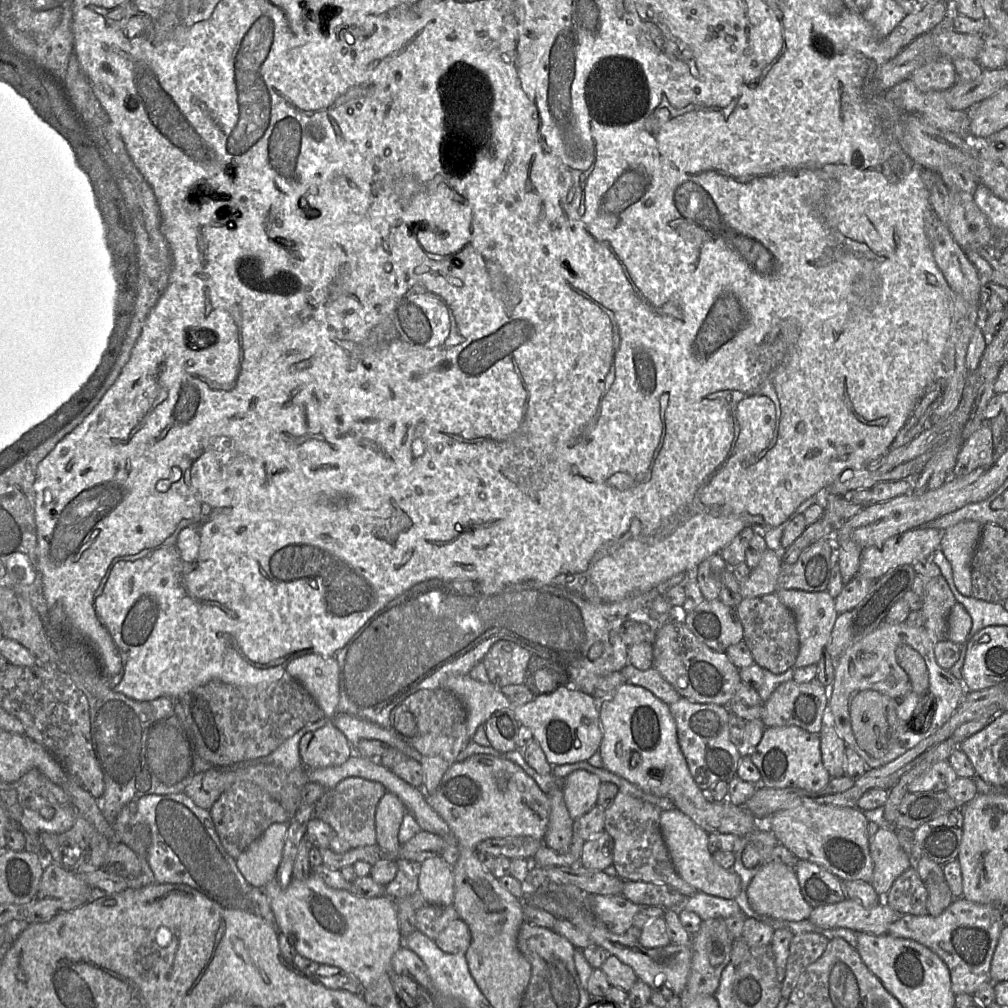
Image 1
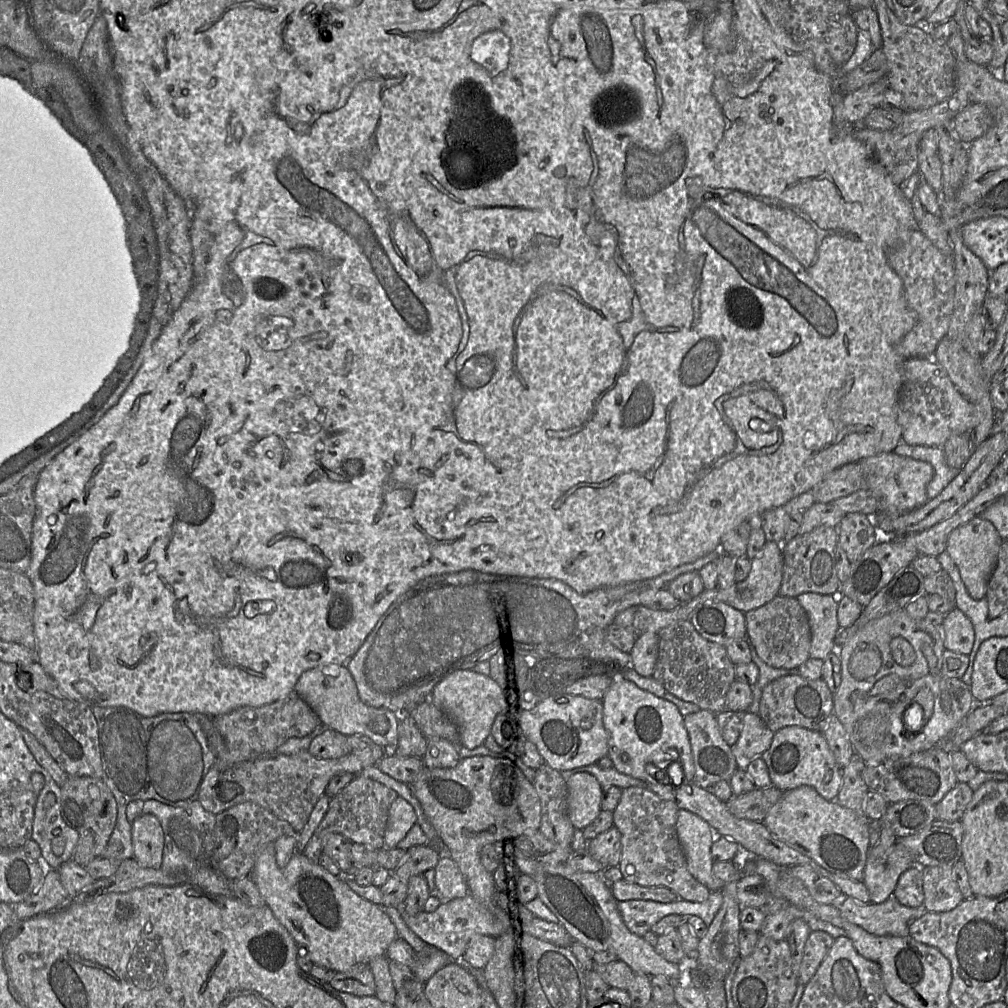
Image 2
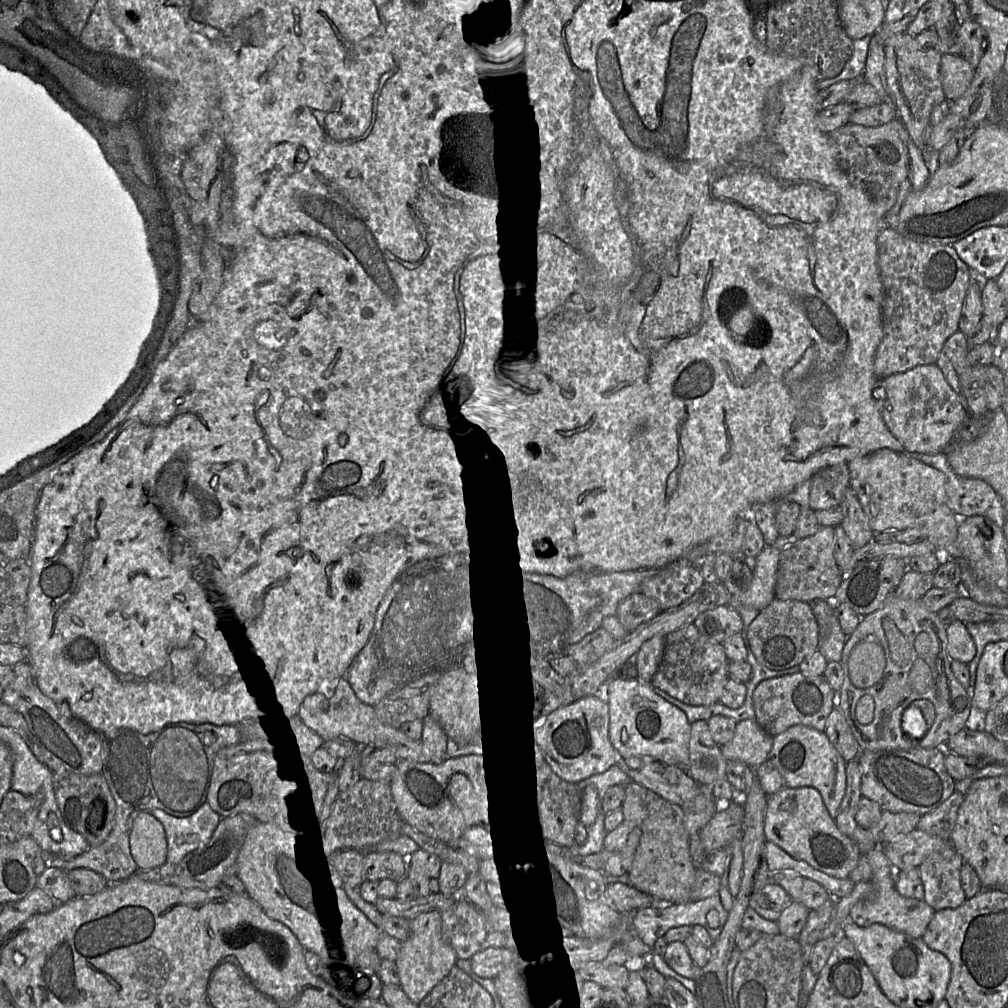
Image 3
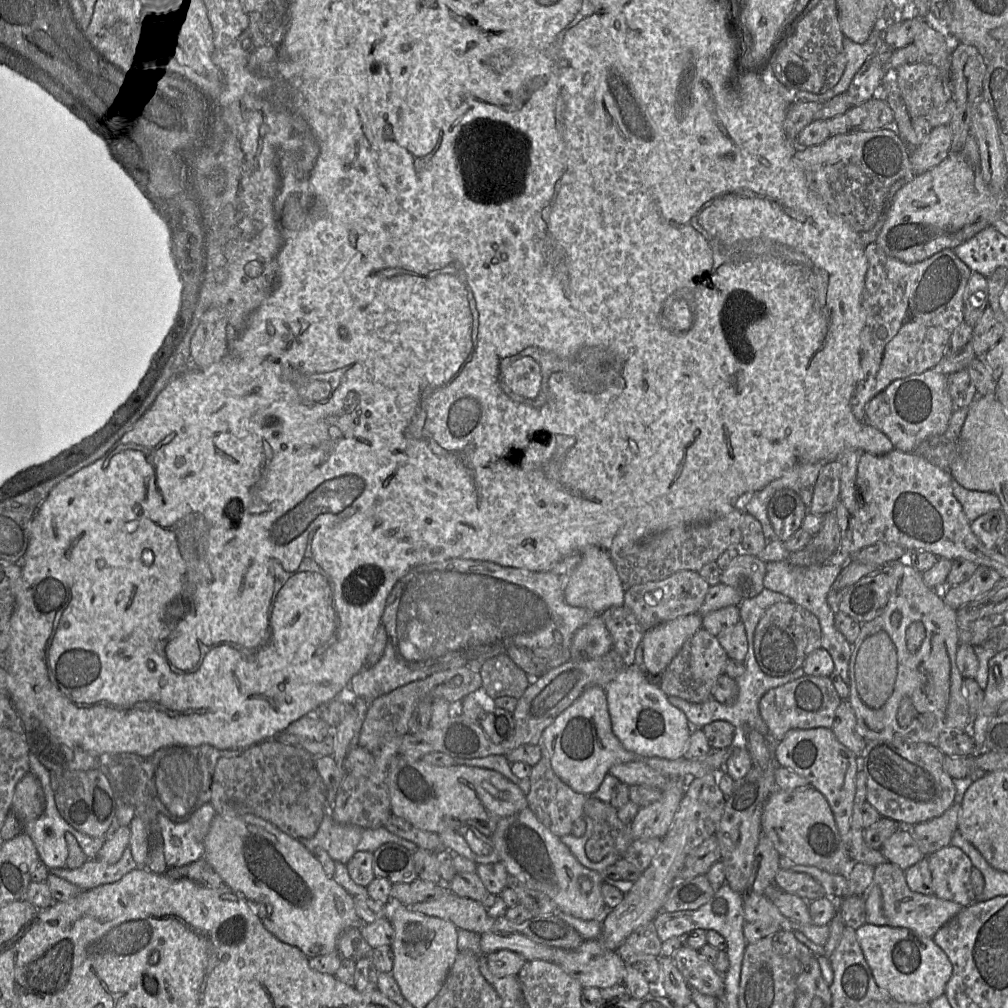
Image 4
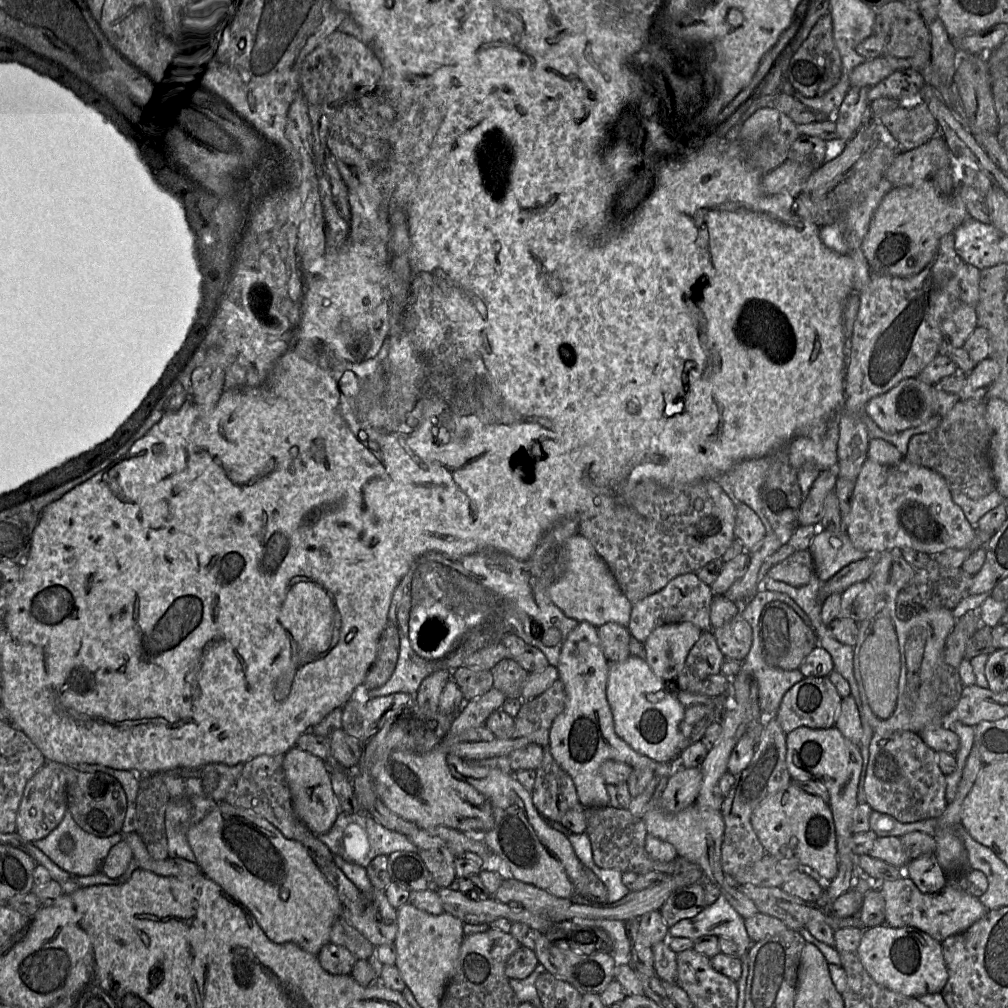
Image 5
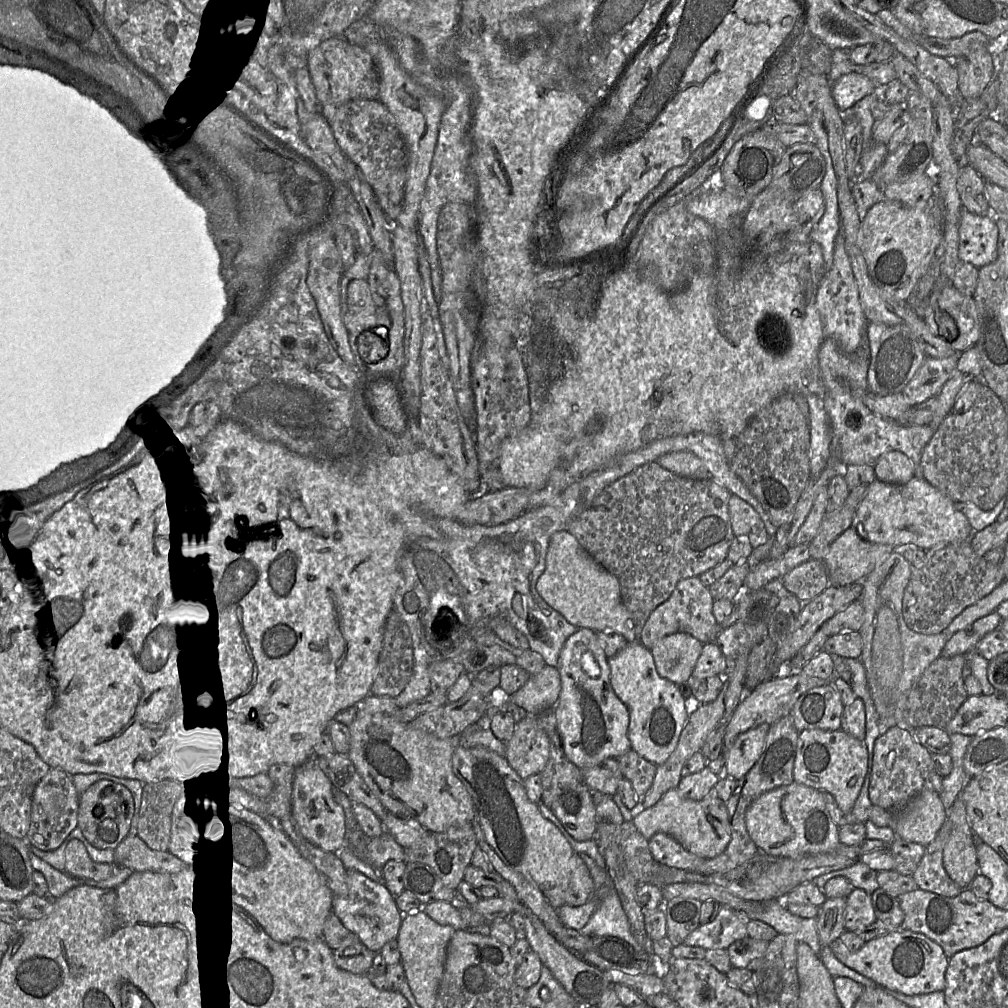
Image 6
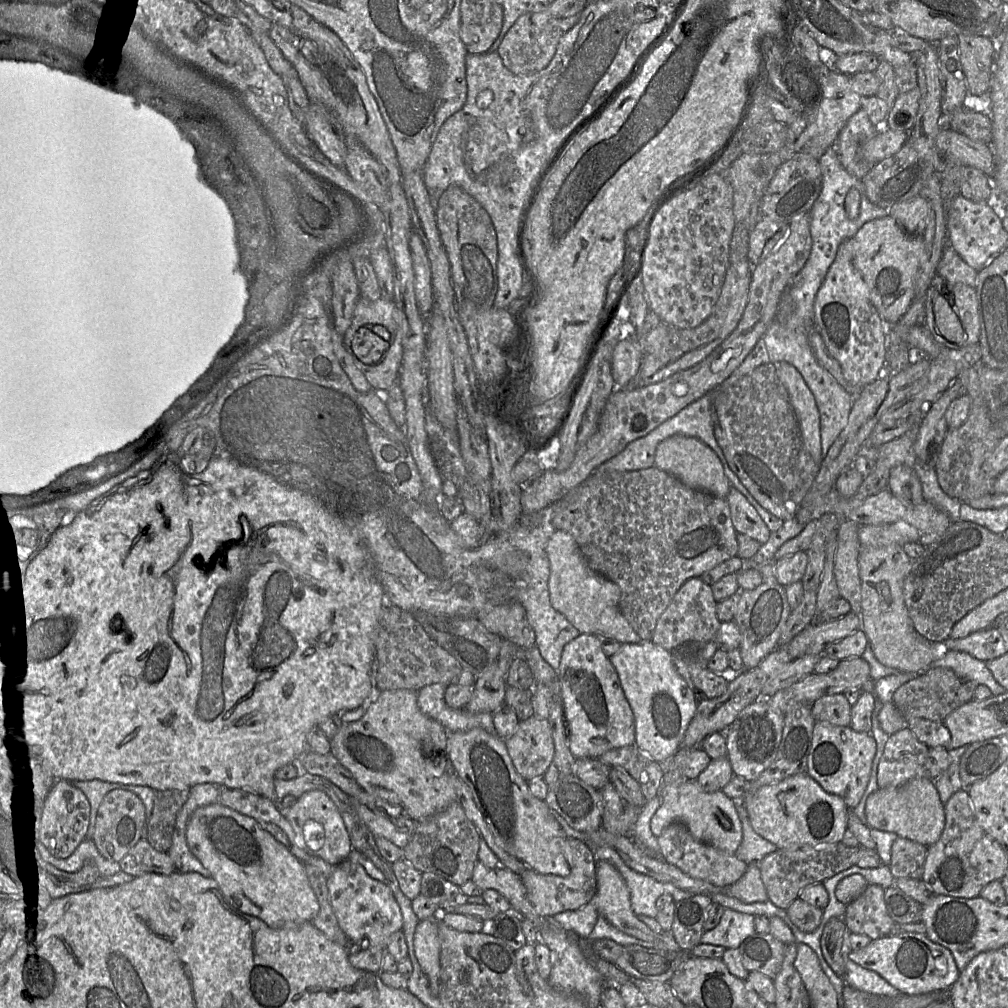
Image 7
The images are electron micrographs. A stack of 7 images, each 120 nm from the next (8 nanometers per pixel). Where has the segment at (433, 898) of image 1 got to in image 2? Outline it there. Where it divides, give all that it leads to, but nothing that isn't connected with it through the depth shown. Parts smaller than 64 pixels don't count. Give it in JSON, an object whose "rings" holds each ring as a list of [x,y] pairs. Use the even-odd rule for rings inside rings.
{"rings":[[[448,853],[439,857],[434,871],[433,895],[441,901],[450,901],[468,895],[467,883]]]}

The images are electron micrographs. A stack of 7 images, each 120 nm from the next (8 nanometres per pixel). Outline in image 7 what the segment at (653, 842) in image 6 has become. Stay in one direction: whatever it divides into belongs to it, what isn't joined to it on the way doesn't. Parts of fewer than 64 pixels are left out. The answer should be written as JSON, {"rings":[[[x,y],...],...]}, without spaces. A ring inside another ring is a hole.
{"rings":[[[673,822],[657,837],[660,856],[668,863],[676,866],[685,874],[721,888],[728,888],[736,883],[745,873],[747,865],[735,854],[728,854],[709,844],[703,843],[690,833],[685,824]]]}

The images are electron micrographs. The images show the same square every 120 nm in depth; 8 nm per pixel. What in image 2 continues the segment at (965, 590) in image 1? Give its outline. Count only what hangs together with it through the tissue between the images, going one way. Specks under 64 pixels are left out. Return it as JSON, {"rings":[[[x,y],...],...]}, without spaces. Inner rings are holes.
{"rings":[[[980,516],[958,526],[947,538],[946,551],[958,567],[969,595],[975,600],[982,599],[986,595],[988,582],[996,567],[1002,541],[995,526]]]}

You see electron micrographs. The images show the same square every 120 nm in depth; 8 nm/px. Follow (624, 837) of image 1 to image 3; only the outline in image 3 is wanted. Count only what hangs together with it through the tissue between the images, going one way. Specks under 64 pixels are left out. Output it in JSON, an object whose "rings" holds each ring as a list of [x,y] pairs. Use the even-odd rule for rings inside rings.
{"rings":[[[633,781],[625,786],[621,808],[624,820],[635,823],[642,830],[632,866],[628,871],[630,885],[651,895],[658,904],[690,902],[697,868],[690,856],[689,835],[684,826],[682,808]]]}

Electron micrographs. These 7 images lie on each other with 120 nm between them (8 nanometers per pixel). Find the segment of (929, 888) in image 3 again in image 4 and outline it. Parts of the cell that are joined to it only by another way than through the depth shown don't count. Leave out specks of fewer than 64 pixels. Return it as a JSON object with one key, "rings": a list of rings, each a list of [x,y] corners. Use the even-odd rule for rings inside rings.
{"rings":[[[949,845],[925,857],[932,876],[934,895],[963,907],[977,900],[971,885],[973,865],[960,848]]]}

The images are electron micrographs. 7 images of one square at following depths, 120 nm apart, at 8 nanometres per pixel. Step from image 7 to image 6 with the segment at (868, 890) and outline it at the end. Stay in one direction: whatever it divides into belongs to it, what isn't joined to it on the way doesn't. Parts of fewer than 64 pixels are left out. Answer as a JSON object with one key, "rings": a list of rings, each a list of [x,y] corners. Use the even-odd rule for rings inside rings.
{"rings":[[[854,888],[846,898],[845,929],[847,931],[861,931],[877,921],[871,894]]]}

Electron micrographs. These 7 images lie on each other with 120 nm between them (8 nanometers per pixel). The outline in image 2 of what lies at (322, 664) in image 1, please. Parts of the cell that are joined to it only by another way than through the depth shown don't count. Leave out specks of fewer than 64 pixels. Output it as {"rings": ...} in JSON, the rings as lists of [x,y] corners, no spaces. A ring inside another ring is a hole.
{"rings":[[[342,664],[318,666],[304,671],[296,682],[294,691],[317,714],[322,725],[346,736],[363,734],[390,753],[398,741],[400,713],[387,708],[364,704],[358,695],[348,668]]]}

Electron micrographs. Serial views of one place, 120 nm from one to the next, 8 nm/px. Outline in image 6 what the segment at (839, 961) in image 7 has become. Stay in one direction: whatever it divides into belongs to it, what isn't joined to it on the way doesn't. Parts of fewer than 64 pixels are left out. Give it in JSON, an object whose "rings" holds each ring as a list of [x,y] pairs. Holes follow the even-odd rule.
{"rings":[[[831,897],[819,907],[818,936],[822,947],[829,946],[846,931],[845,906],[846,898]]]}

